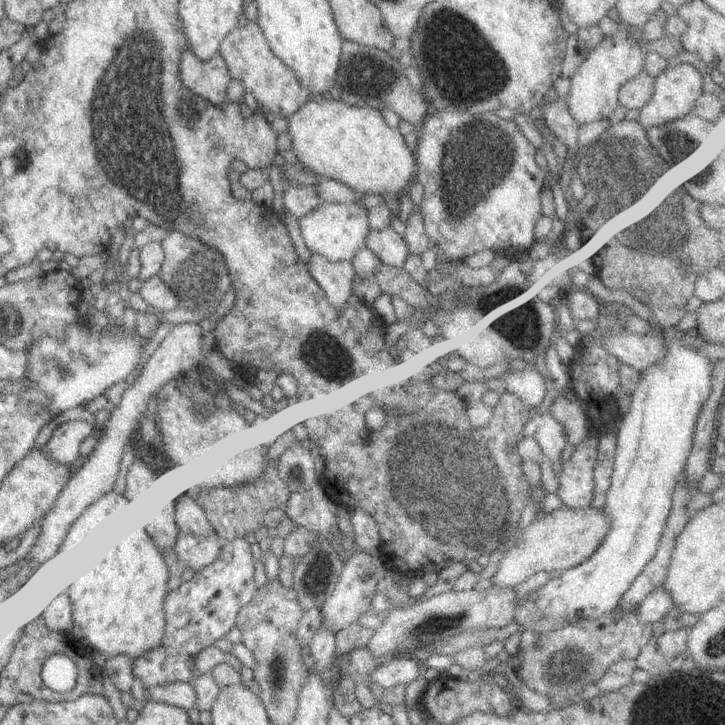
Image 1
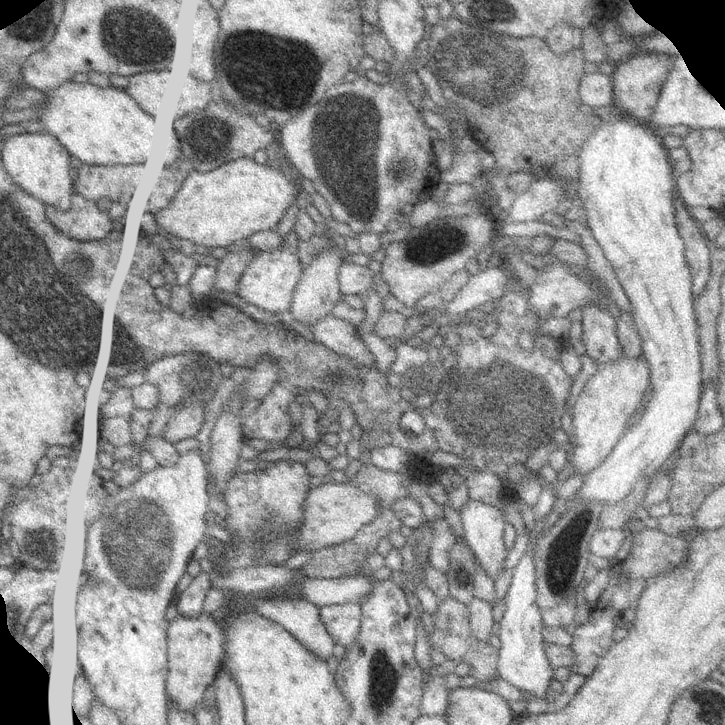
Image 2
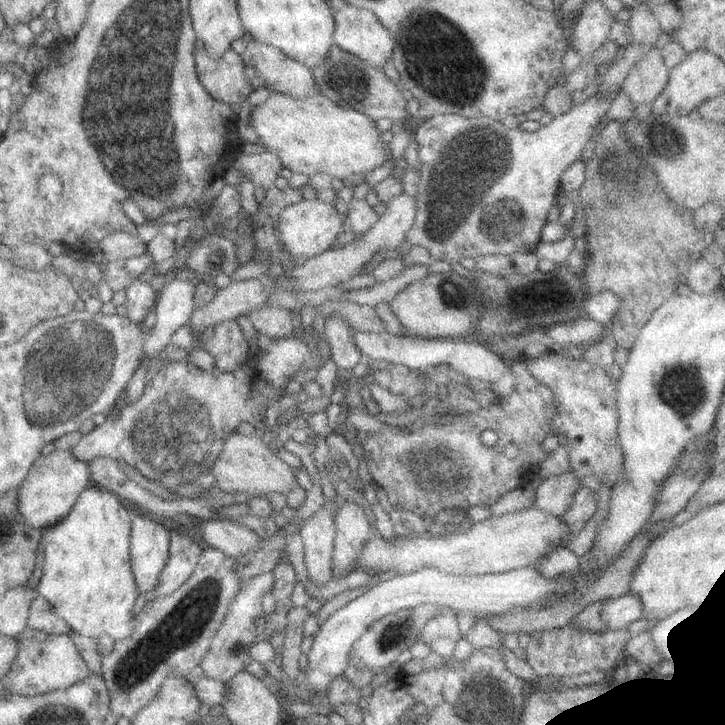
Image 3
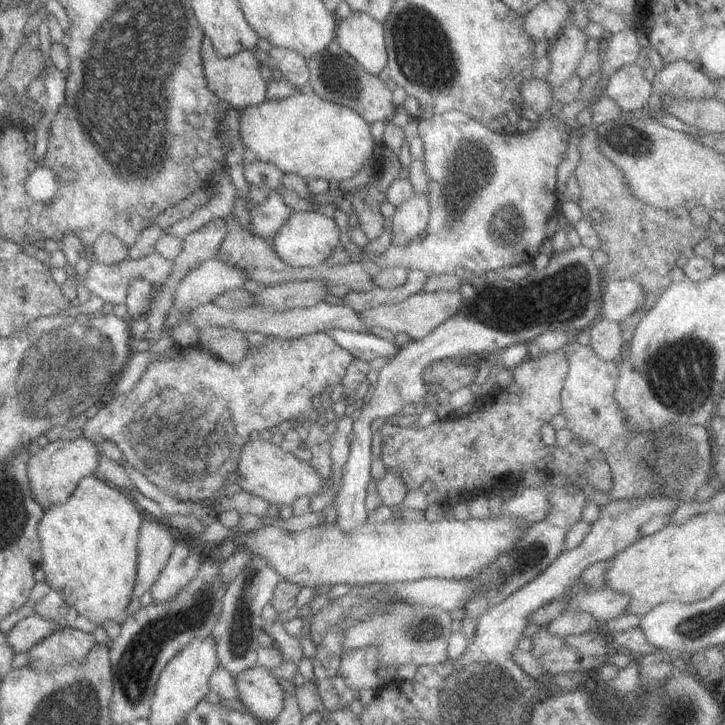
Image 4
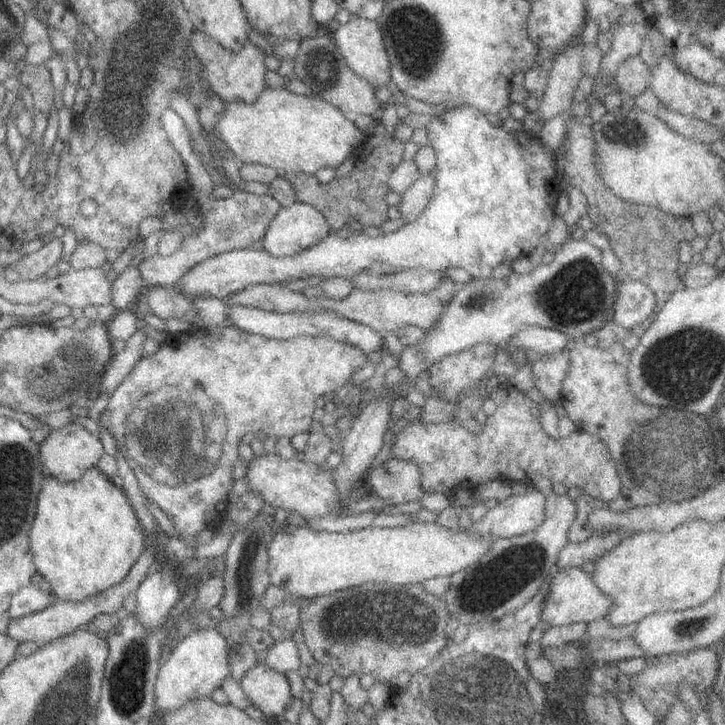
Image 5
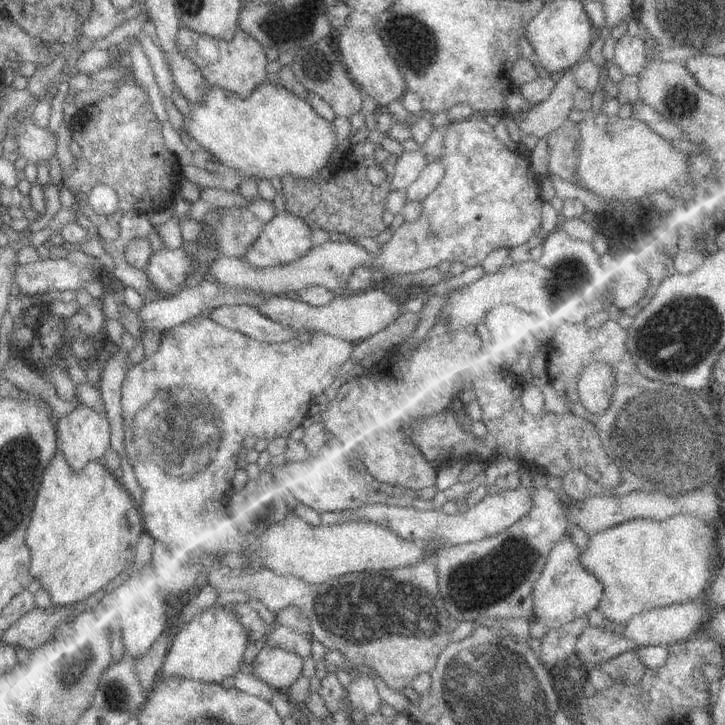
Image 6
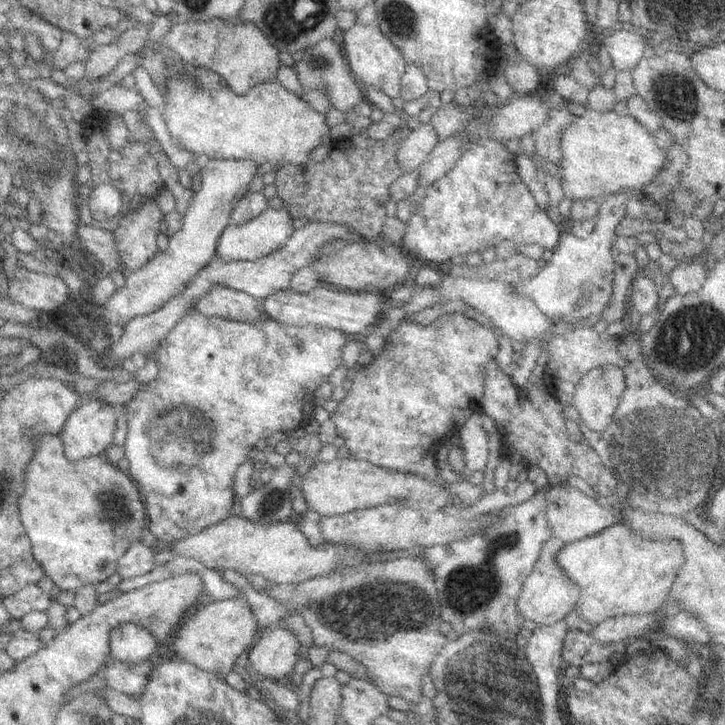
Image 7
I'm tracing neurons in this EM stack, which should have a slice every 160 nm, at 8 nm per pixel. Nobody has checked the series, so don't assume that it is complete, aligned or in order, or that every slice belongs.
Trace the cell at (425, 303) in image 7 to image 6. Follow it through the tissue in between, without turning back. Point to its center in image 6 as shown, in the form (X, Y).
(504, 326)

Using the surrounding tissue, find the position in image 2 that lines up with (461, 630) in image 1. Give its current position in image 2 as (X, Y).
(599, 520)

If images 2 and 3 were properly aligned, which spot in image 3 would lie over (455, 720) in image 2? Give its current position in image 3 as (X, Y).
(221, 701)

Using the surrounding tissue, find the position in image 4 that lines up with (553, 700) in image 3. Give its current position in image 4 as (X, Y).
(551, 699)

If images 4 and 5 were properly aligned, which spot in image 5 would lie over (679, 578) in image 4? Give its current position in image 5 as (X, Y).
(680, 582)

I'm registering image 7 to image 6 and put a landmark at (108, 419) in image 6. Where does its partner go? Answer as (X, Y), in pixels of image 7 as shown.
(105, 427)

